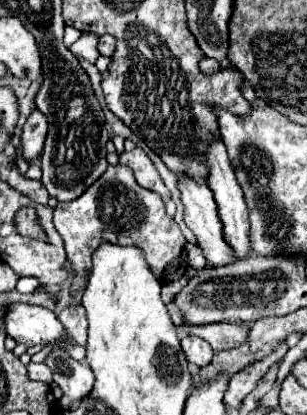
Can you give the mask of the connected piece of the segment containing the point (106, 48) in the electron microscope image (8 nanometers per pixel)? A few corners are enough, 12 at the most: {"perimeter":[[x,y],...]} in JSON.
{"perimeter":[[100,36],[98,50],[102,56],[112,56],[116,40]]}

